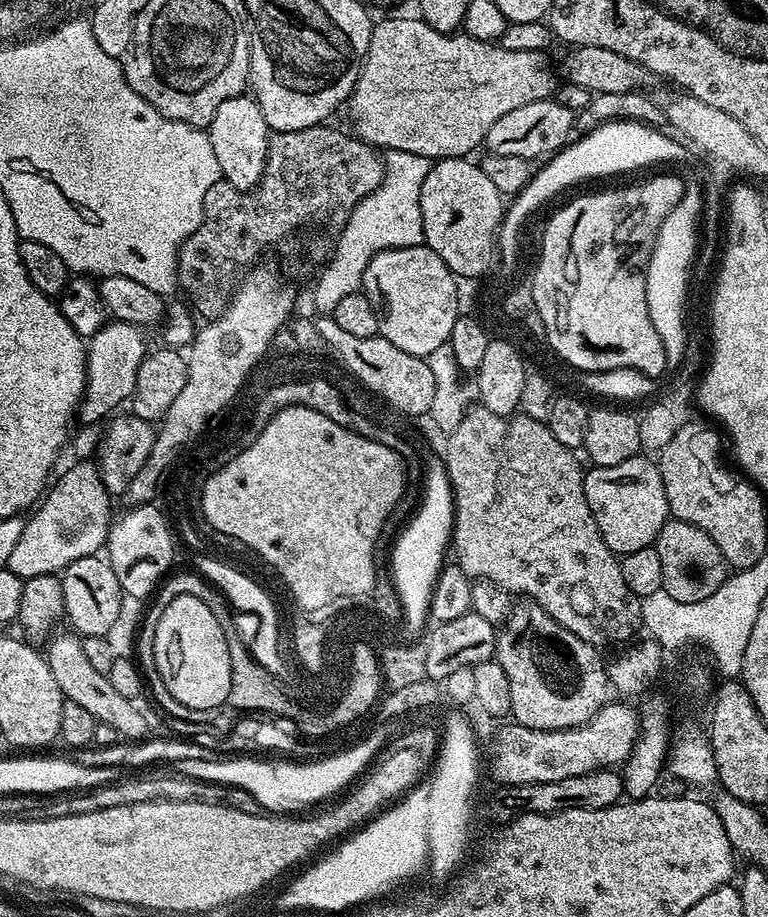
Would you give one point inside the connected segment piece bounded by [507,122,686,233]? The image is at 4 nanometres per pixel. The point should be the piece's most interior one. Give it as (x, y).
(619, 146)

